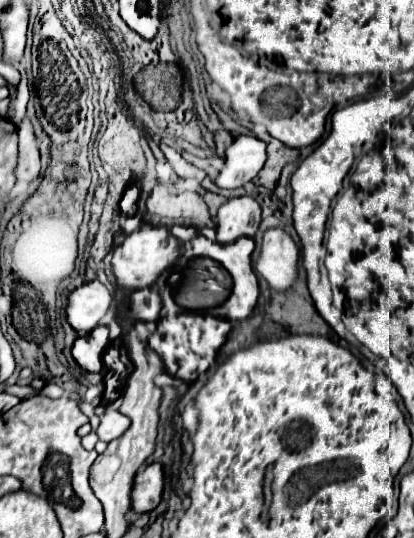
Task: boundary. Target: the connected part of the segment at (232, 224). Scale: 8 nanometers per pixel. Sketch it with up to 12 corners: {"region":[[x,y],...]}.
{"region":[[251,196],[229,198],[217,212],[217,242],[253,238],[261,208]]}

